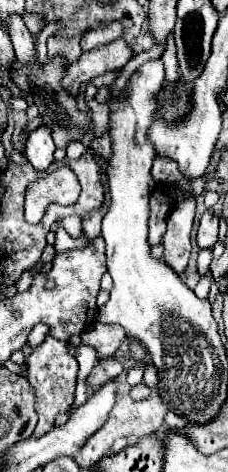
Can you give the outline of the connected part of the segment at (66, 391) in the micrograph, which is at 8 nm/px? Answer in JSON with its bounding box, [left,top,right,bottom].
[27,335,77,437]

